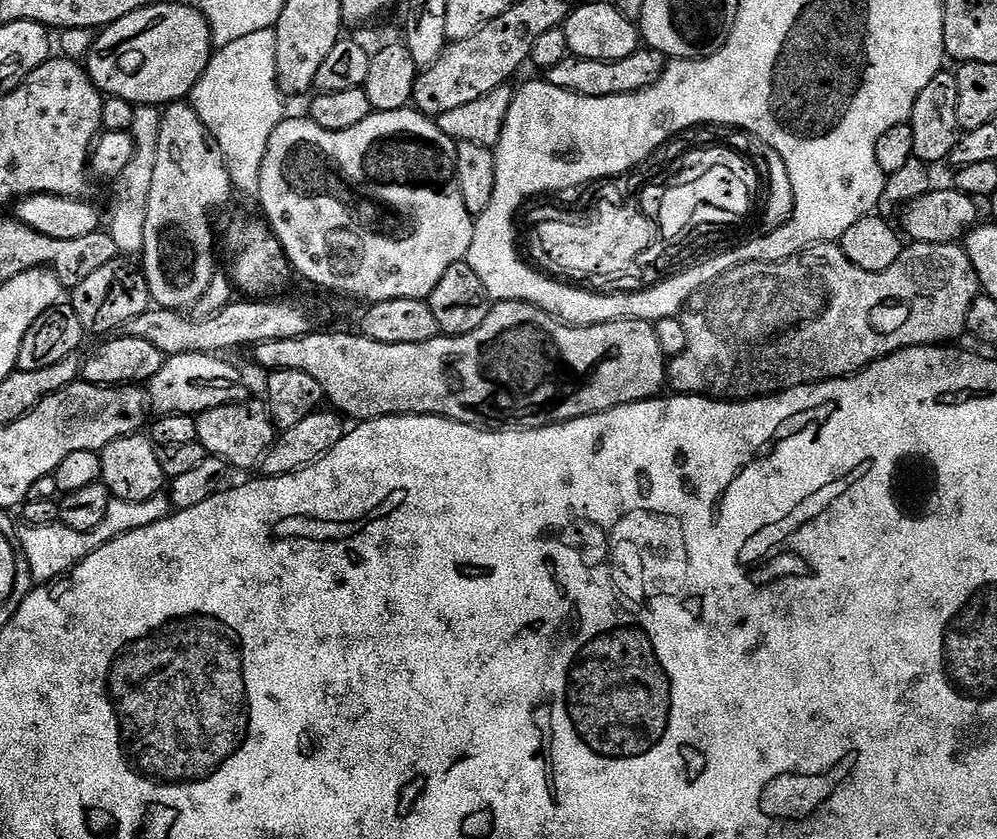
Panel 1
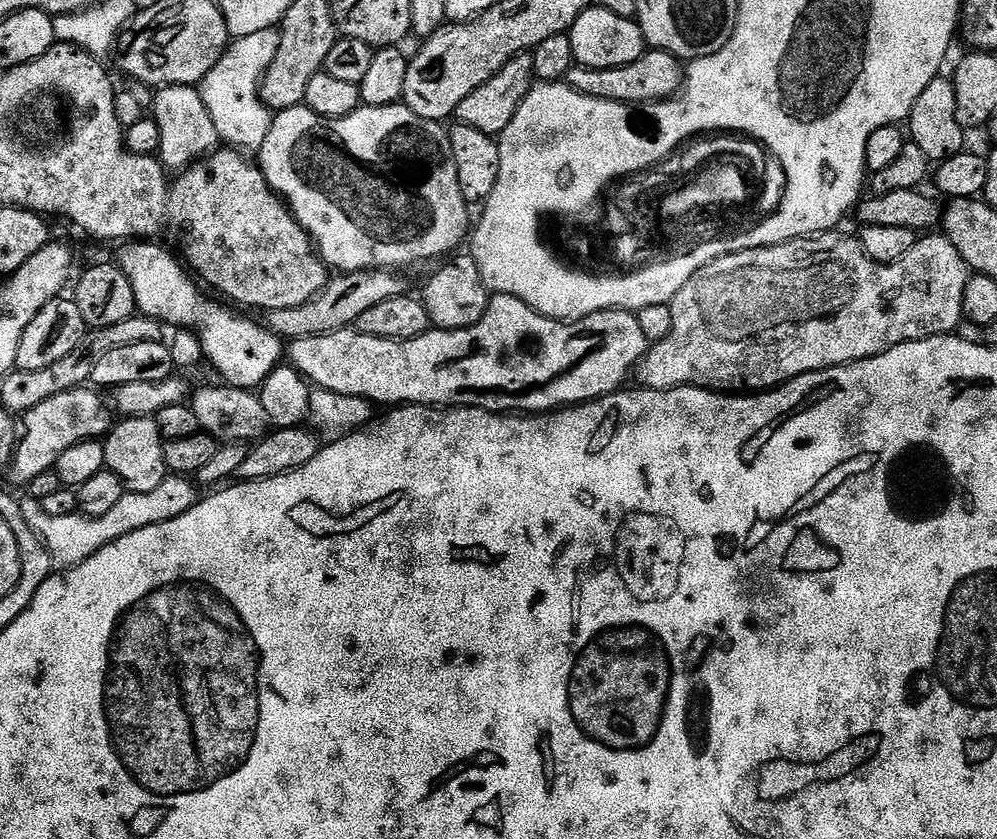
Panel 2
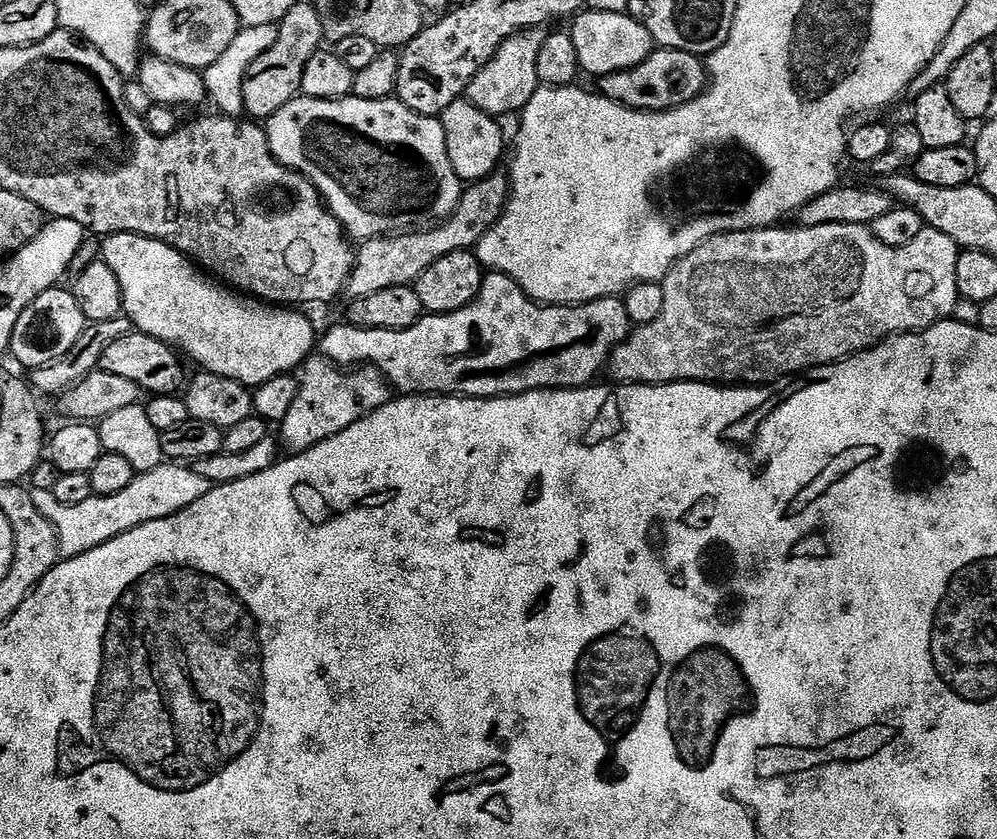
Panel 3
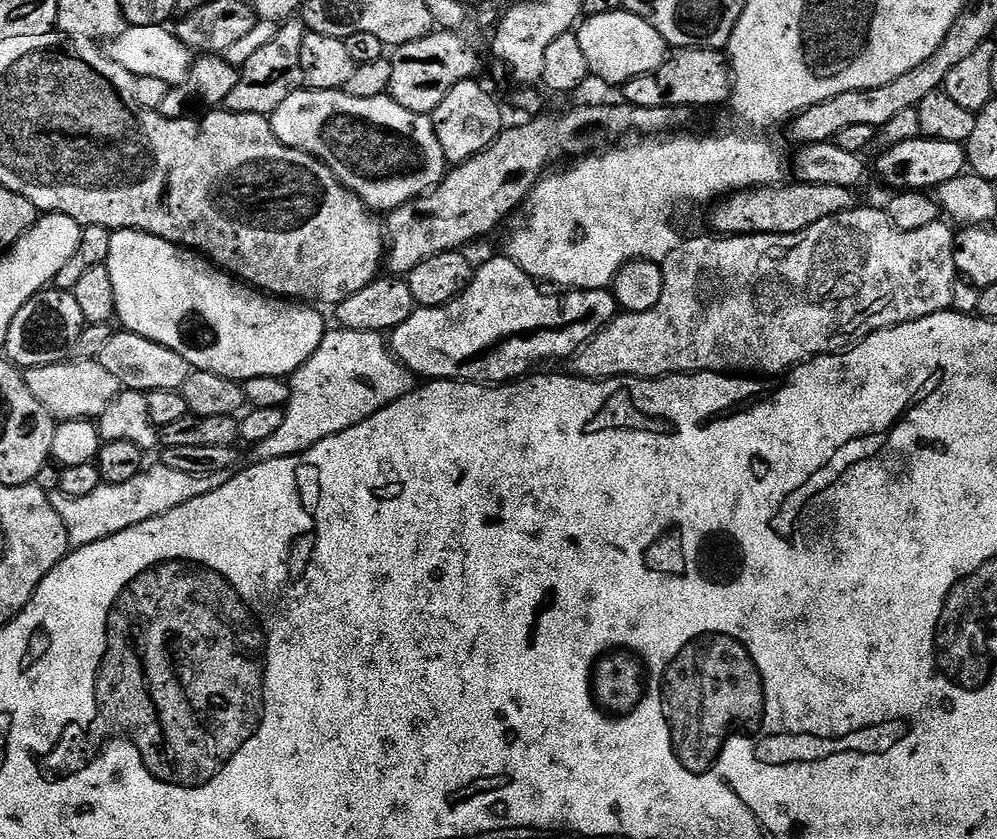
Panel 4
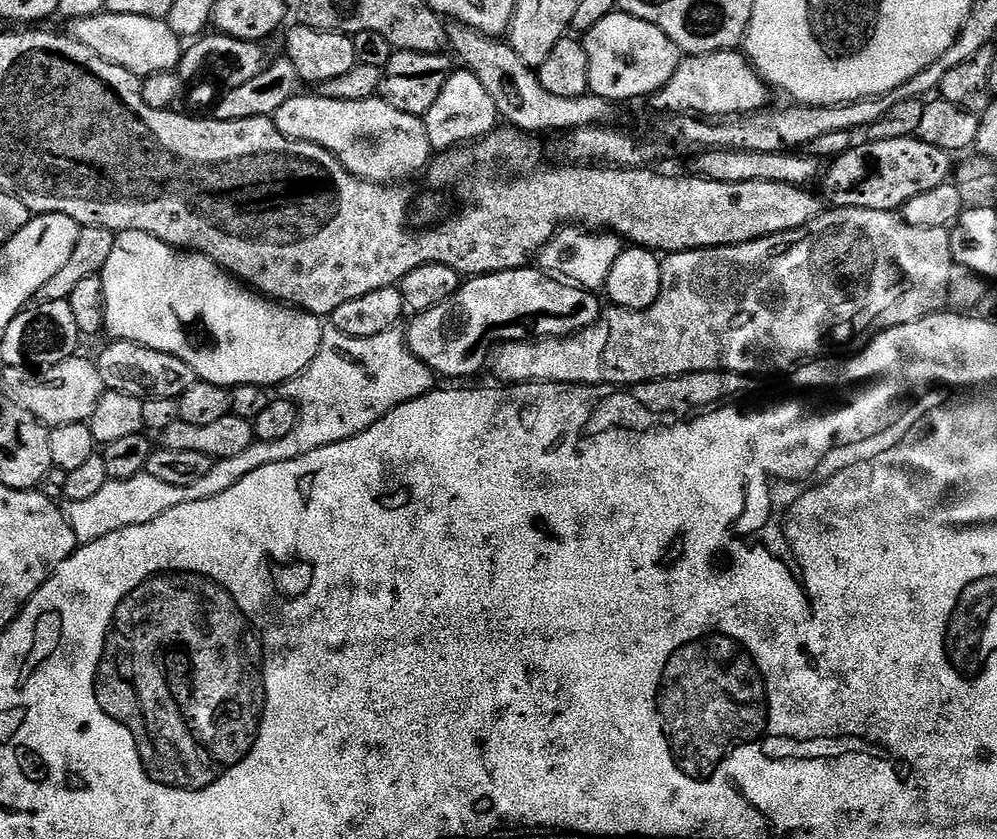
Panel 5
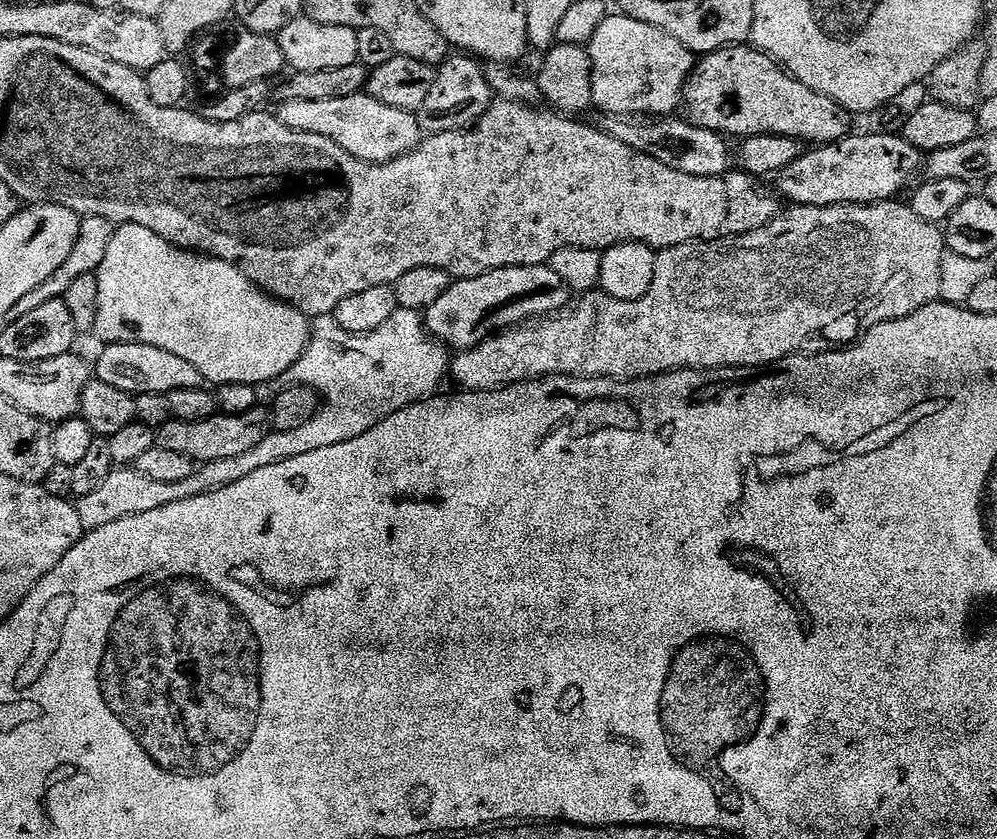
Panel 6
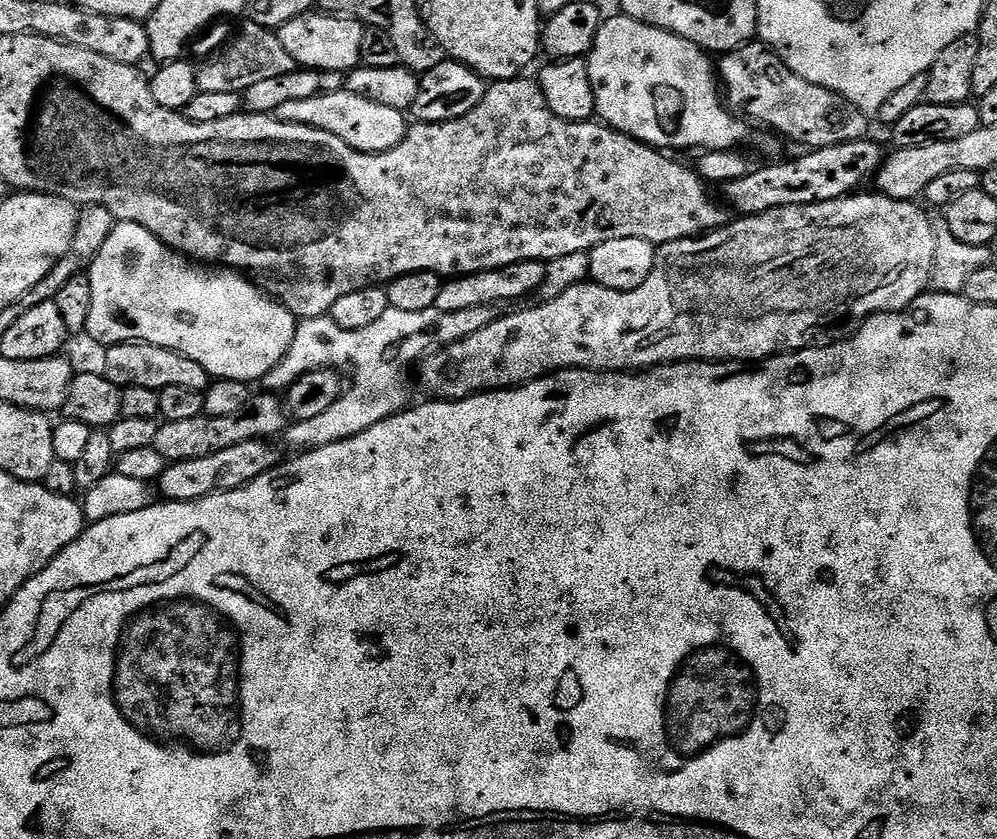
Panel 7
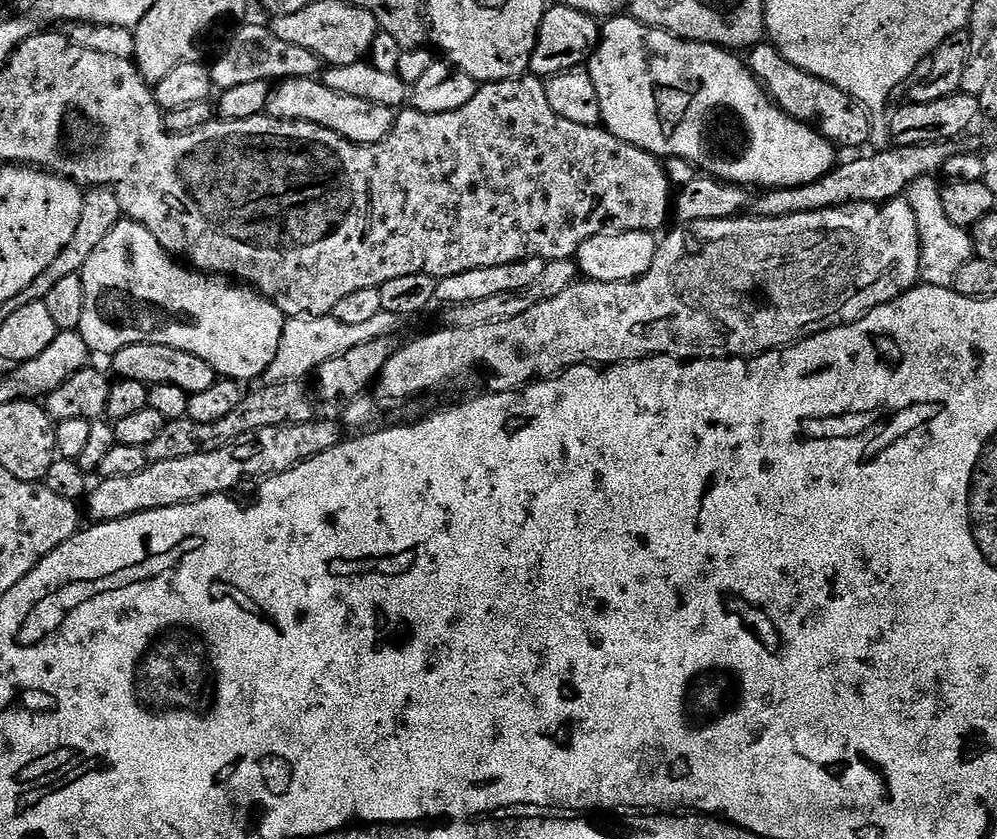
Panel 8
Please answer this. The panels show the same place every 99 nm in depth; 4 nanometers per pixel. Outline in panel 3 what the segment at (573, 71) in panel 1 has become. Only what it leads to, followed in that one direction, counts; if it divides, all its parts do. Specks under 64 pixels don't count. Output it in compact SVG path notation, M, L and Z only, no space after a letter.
M657 47L638 66L601 76L598 84L599 95L613 100L615 104L639 112L665 112L698 98L705 91L706 68L699 56L673 48Z

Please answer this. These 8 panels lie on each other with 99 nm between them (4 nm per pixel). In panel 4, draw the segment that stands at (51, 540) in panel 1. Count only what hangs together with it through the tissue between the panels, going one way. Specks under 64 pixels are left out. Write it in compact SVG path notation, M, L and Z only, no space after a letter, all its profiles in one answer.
M159 462L153 464L153 468L152 465L145 467L143 472L130 478L130 482L102 482L94 494L85 494L83 498L63 496L60 491L51 493L52 505L58 514L62 514L62 522L66 522L68 543L73 549L90 546L122 530L130 530L150 518L158 518L194 498L202 498L202 494L210 494L222 483L219 476L191 476L170 470L170 466Z

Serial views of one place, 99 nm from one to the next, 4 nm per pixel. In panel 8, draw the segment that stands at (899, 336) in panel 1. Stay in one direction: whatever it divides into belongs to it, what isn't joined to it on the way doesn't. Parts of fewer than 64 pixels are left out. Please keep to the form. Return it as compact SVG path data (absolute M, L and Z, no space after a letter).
M904 198L899 200L888 200L885 204L847 204L841 208L827 208L826 210L818 210L817 212L807 212L806 214L790 214L786 218L751 218L752 220L744 220L748 218L737 218L735 220L711 220L710 222L690 222L689 224L680 224L676 229L669 234L665 240L659 241L656 253L654 254L654 262L650 266L650 270L645 276L640 276L636 280L625 280L622 284L614 282L598 282L587 278L581 279L579 282L571 284L566 290L562 290L562 294L558 294L554 298L550 298L541 304L535 304L530 310L526 310L526 314L518 314L518 318L506 318L499 320L493 324L479 324L478 326L470 326L469 328L449 328L440 326L437 332L428 332L425 336L420 336L417 340L412 340L409 344L401 343L393 352L392 357L386 362L384 369L380 371L380 377L376 379L374 392L384 400L408 400L411 396L420 396L423 392L436 392L439 388L448 388L451 384L456 384L459 380L467 378L471 372L476 372L479 368L489 368L498 379L501 380L501 385L507 386L509 389L516 390L521 386L527 386L541 378L551 378L566 368L572 368L576 364L594 364L597 366L611 366L614 364L626 364L629 360L642 360L645 356L674 356L677 360L723 360L725 358L751 358L753 356L761 356L763 352L772 352L775 348L786 348L790 344L796 343L797 340L804 340L807 336L817 336L819 332L825 332L828 328L838 328L842 324L853 324L861 316L866 315L870 310L874 310L878 306L882 306L891 300L897 300L903 292L908 292L911 288L917 287L919 276L919 232L918 222L915 220L914 210L908 205L908 201Z

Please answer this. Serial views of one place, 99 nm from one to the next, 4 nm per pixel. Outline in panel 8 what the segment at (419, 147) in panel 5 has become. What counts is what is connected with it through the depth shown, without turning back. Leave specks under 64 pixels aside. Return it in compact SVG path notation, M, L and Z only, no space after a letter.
M298 77L284 79L275 85L274 91L268 97L267 115L275 120L301 120L307 124L317 124L342 138L355 144L377 144L390 134L392 124L396 121L396 112L386 106L378 106L378 102L366 102L366 98L346 98L346 94L334 94L334 90L327 88L319 79Z

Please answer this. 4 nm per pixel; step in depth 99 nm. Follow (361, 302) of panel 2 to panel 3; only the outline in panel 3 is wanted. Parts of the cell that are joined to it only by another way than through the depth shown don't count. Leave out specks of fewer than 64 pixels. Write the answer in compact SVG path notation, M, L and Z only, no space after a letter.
M490 175L484 180L469 183L461 191L460 201L451 216L435 227L407 234L380 236L361 243L356 252L356 265L352 267L343 295L348 296L349 301L354 301L370 298L370 294L390 290L392 286L415 285L418 277L430 270L430 266L434 266L438 258L475 249L477 242L499 222L500 216L508 207L508 190L507 175Z

